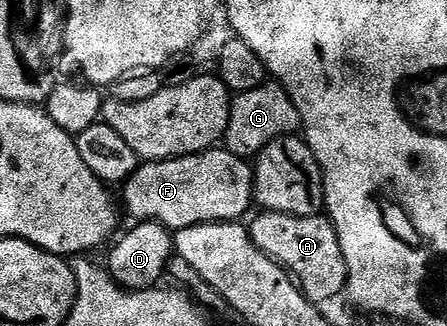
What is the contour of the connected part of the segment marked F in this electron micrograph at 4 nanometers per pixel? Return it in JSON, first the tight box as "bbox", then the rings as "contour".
{"bbox":[123,148,255,232],"contour":[[[210,148],[200,154],[183,154],[180,158],[166,158],[163,162],[145,162],[123,183],[123,210],[137,222],[158,222],[174,232],[208,222],[236,222],[244,219],[249,205],[255,202],[253,188],[254,167],[246,159],[235,156],[224,148]]]}

